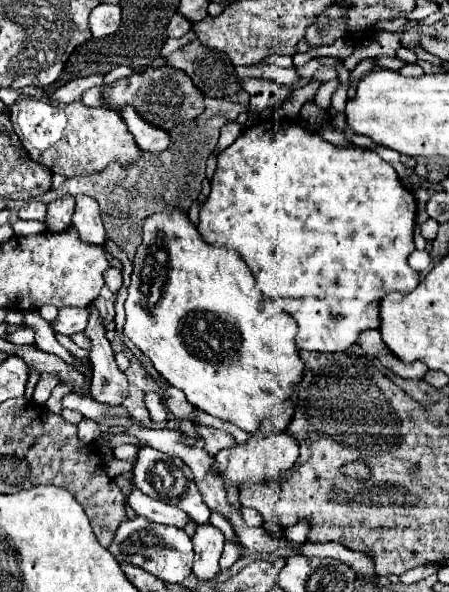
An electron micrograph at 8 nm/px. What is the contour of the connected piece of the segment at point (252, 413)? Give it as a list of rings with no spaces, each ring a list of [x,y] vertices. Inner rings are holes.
[[[168,206],[146,218],[124,306],[124,334],[144,356],[150,358],[152,366],[164,380],[186,394],[190,404],[206,414],[240,426],[248,434],[256,434],[258,430],[272,434],[288,426],[294,410],[294,386],[304,372],[304,362],[294,344],[296,322],[284,310],[278,310],[274,302],[266,302],[266,296],[256,288],[254,276],[246,262],[242,262],[238,250],[206,242],[186,210]],[[158,252],[166,252],[164,264],[156,260]]]

